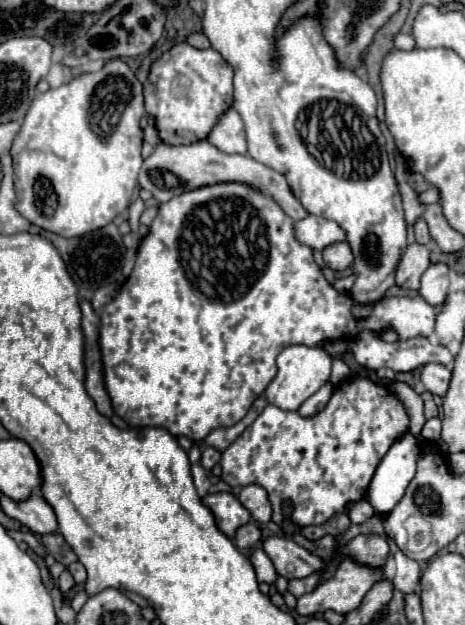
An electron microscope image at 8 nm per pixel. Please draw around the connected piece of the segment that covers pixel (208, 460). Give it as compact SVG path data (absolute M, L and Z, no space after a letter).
M205 447L205 449L203 449L203 455L201 455L201 465L203 465L207 471L211 471L211 467L213 467L215 463L219 463L219 459L221 459L219 451L215 451L213 447Z

